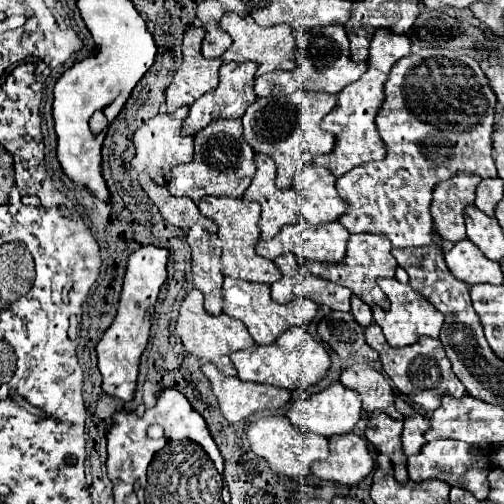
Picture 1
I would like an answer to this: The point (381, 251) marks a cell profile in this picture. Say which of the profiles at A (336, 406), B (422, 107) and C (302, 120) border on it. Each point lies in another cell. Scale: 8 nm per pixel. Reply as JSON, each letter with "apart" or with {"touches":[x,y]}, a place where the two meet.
{"A":"apart","B":{"touches":[375,234]},"C":"apart"}

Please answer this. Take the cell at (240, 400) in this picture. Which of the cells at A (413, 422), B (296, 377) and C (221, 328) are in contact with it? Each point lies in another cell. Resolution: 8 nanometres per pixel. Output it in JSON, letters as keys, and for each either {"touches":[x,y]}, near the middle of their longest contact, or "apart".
{"A":"apart","B":{"touches":[265,383]},"C":{"touches":[219,369]}}

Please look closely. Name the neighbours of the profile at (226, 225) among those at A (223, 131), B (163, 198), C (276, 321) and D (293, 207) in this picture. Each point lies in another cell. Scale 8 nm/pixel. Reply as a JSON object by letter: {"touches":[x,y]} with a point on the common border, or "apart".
{"A":{"touches":[219,196]},"B":{"touches":[199,210]},"C":{"touches":[247,280]},"D":{"touches":[258,216]}}

